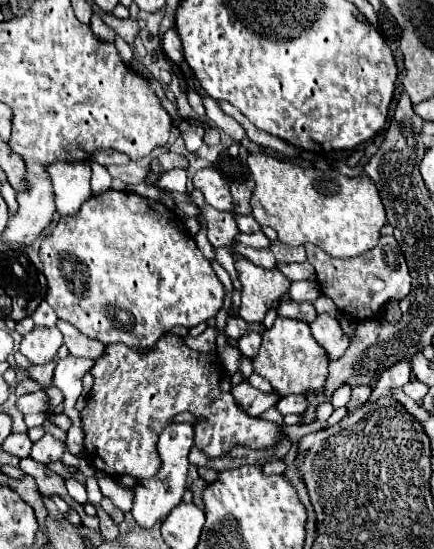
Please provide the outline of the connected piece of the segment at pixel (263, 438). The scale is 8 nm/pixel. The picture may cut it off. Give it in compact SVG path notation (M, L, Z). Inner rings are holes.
M171 332L147 354L139 354L135 348L121 344L107 346L107 352L95 360L91 374L95 386L87 396L85 408L79 412L85 434L85 452L89 464L109 476L129 474L137 480L155 476L161 466L157 454L159 434L179 412L199 416L199 422L195 424L195 446L209 458L227 454L235 444L257 450L271 448L285 436L277 424L247 416L231 394L219 390L223 370L213 352L195 352Z

